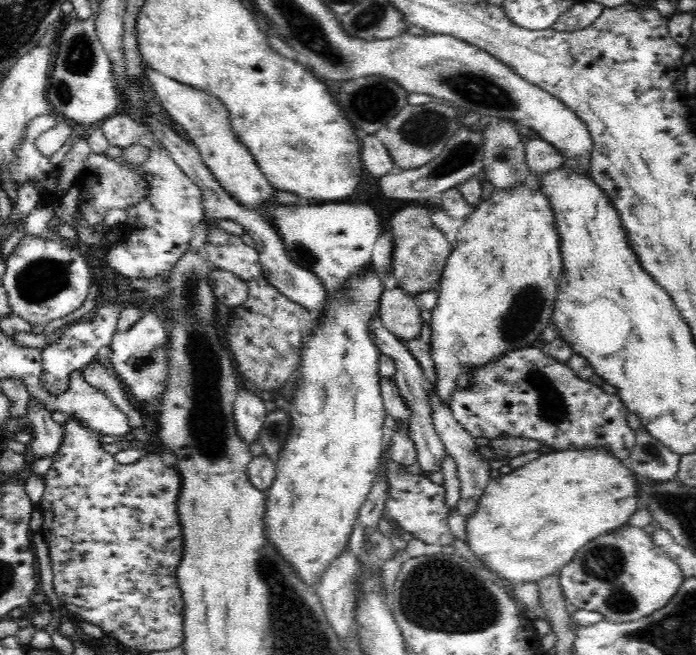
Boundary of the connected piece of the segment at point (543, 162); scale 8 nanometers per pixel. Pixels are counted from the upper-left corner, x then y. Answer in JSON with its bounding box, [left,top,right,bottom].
[524,135,567,176]

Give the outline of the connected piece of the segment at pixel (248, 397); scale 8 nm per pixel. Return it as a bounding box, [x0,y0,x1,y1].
[233,388,268,446]

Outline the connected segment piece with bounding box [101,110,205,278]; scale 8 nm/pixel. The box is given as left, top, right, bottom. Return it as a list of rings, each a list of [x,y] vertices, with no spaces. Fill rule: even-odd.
[[[122,110],[101,125],[109,144],[120,146],[123,150],[132,145],[150,149],[150,157],[144,165],[133,167],[138,175],[146,177],[150,192],[146,198],[126,210],[129,217],[124,226],[115,229],[120,239],[108,251],[108,264],[127,278],[154,278],[167,274],[190,247],[193,242],[192,230],[204,218],[201,190],[176,165],[159,140],[144,125],[133,120],[131,114]]]

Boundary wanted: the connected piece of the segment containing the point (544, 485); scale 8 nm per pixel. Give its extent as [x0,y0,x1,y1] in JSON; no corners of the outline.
[466,448,638,584]

